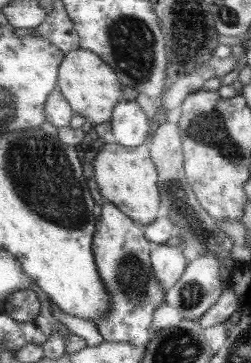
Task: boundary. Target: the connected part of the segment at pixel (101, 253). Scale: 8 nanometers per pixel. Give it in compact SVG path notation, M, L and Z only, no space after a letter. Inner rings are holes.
M111 203L101 207L99 216L93 254L114 306L106 316L94 320L95 327L105 342L127 342L133 346L146 346L152 334L154 312L166 292L159 284L158 277L154 275L154 267L149 260L149 250L152 248L149 248L145 228Z

